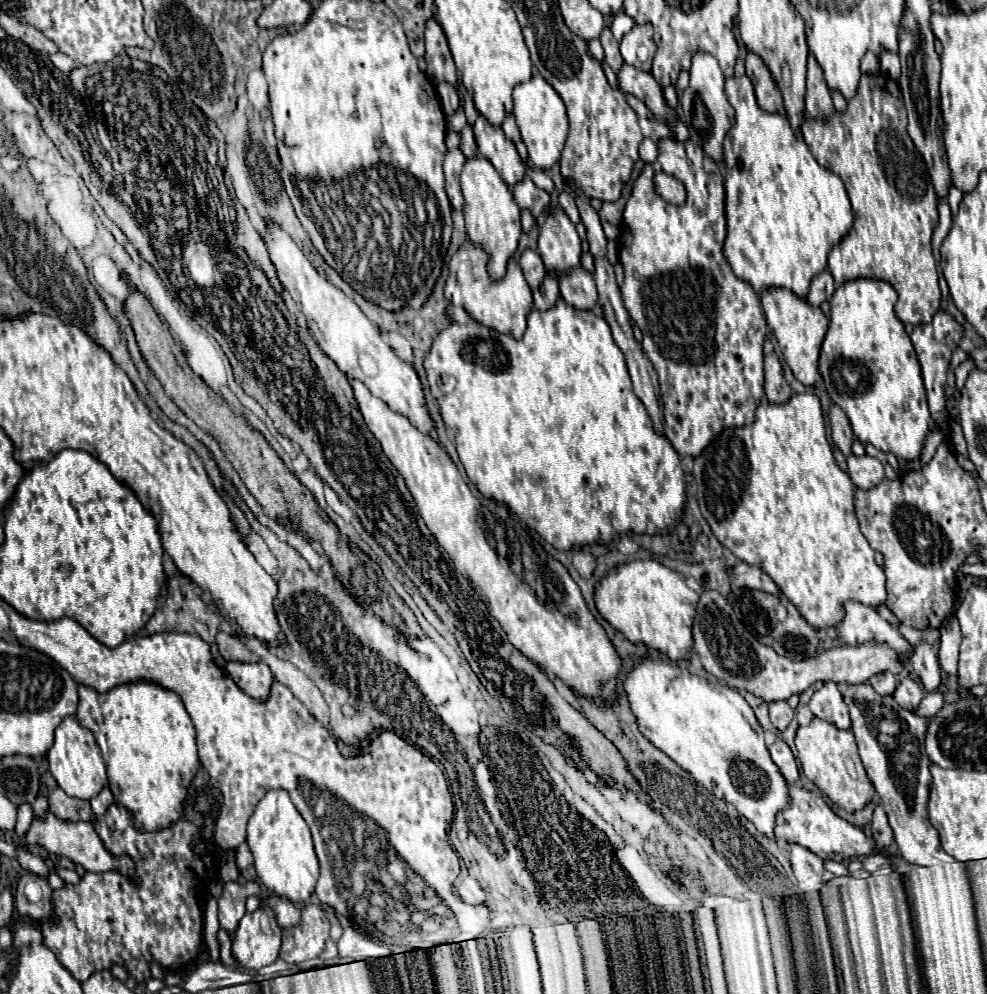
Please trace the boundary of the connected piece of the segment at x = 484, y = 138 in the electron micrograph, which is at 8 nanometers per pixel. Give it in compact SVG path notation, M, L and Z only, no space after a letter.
M478 115L474 123L474 137L478 151L494 165L494 169L510 187L520 181L520 177L526 173L526 165L518 157L514 143L506 139L500 127L490 125L484 115Z

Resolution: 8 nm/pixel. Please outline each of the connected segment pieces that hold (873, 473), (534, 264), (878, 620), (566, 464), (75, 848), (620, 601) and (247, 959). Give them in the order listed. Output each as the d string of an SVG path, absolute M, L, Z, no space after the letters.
M848 457L848 475L858 489L872 489L884 479L884 467L876 457Z
M526 249L522 255L520 255L520 267L524 271L524 277L528 281L528 285L534 289L536 285L540 285L540 281L544 279L546 275L546 267L542 263L542 257L538 251L534 249Z
M846 601L844 611L842 621L836 625L836 635L842 643L860 645L860 641L884 641L886 645L900 649L904 657L910 655L908 641L902 639L902 635L884 621L874 607L866 607L858 601Z
M560 297L558 303L546 311L538 311L538 309L530 311L528 329L520 341L508 335L496 333L494 329L480 325L478 321L470 321L464 325L450 323L446 329L442 329L434 337L432 347L424 357L424 369L428 375L430 393L438 403L438 409L446 427L456 431L456 451L460 455L460 461L470 481L478 487L478 491L484 497L506 503L510 511L514 511L524 523L528 523L530 529L534 529L542 539L546 539L556 549L568 551L572 547L582 547L582 545L592 545L592 543L610 543L616 535L626 533L626 531L650 533L650 535L666 533L670 527L678 523L684 511L684 503L686 503L684 473L680 467L678 453L674 451L672 443L666 437L660 437L654 433L652 421L642 401L634 397L626 363L622 363L622 353L612 341L612 331L604 317L598 317L592 311L578 311Z
M46 811L42 817L34 817L34 819L32 819L32 825L30 825L28 833L26 833L26 839L28 839L28 843L38 843L38 845L44 847L48 853L64 855L64 857L72 859L74 863L82 865L86 871L96 871L96 873L98 873L98 871L118 869L118 865L126 865L126 869L128 869L126 875L128 875L128 877L134 877L134 865L132 865L132 861L130 861L128 857L118 857L118 859L112 857L112 855L104 849L104 845L102 845L98 833L92 829L92 823L84 823L84 821L78 821L78 823L62 821L62 819L58 819L54 813Z
M636 559L624 563L616 573L604 577L596 591L594 601L600 615L632 643L644 643L670 659L684 659L692 651L692 617L698 603L698 593L688 589L684 577L662 563Z
M262 903L254 913L246 913L234 933L232 953L244 969L262 969L278 959L282 929L274 911Z

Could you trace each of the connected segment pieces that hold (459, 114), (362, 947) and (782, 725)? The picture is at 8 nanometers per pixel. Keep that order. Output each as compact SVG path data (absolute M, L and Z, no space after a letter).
M460 105L460 109L448 119L448 129L450 131L460 131L464 125L466 125L466 117L464 117L464 109Z
M352 927L344 929L344 935L338 941L338 955L348 961L360 961L360 959L376 959L392 955L390 947L373 937L366 937Z
M776 701L776 703L770 703L768 707L770 707L770 721L778 731L784 731L794 717L794 709L786 701Z

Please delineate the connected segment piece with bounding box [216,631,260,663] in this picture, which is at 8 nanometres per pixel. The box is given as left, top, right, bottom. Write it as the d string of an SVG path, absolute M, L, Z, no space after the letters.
M218 633L216 635L216 645L218 645L218 651L222 653L222 657L226 661L238 661L238 663L256 663L260 661L260 657L252 651L248 651L244 647L244 643L234 637L234 635L228 635L228 633Z

